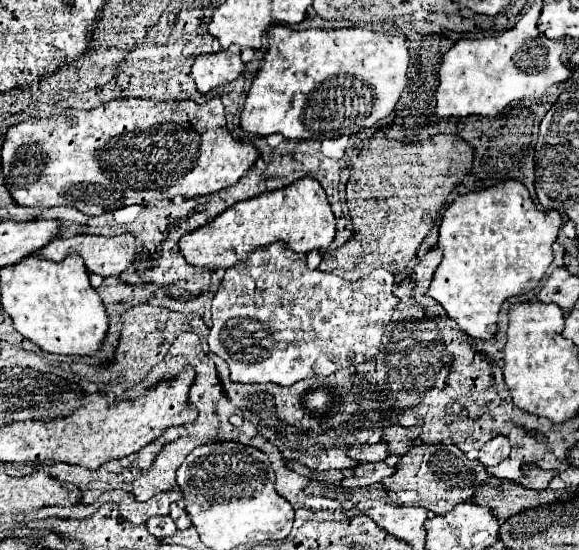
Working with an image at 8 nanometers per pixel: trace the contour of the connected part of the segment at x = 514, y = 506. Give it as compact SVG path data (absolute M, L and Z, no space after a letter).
M491 479L489 483L485 483L485 487L477 489L477 495L473 495L473 499L477 505L491 507L491 511L499 519L507 519L525 509L555 503L559 499L559 495L553 489L533 491L527 487L519 487L519 483L515 483L515 481Z

